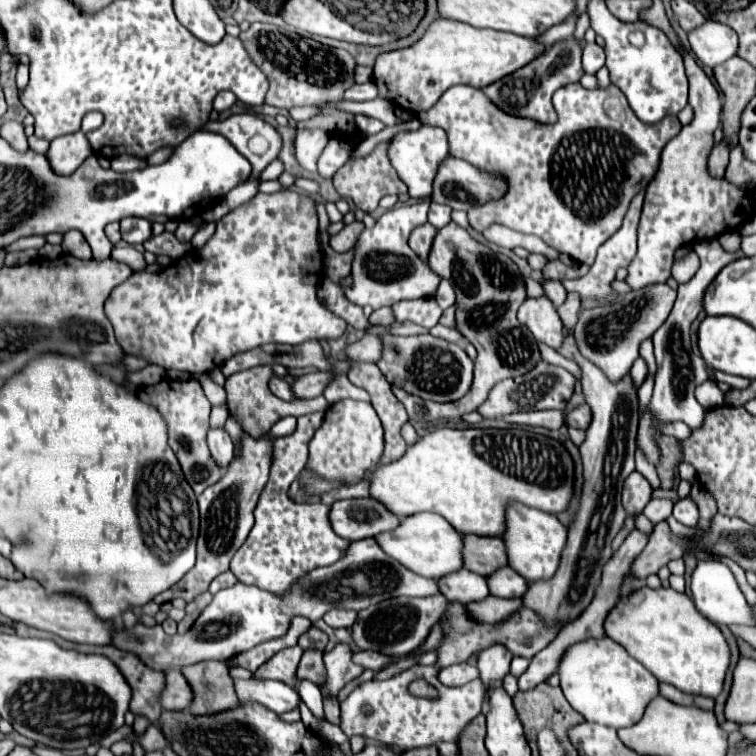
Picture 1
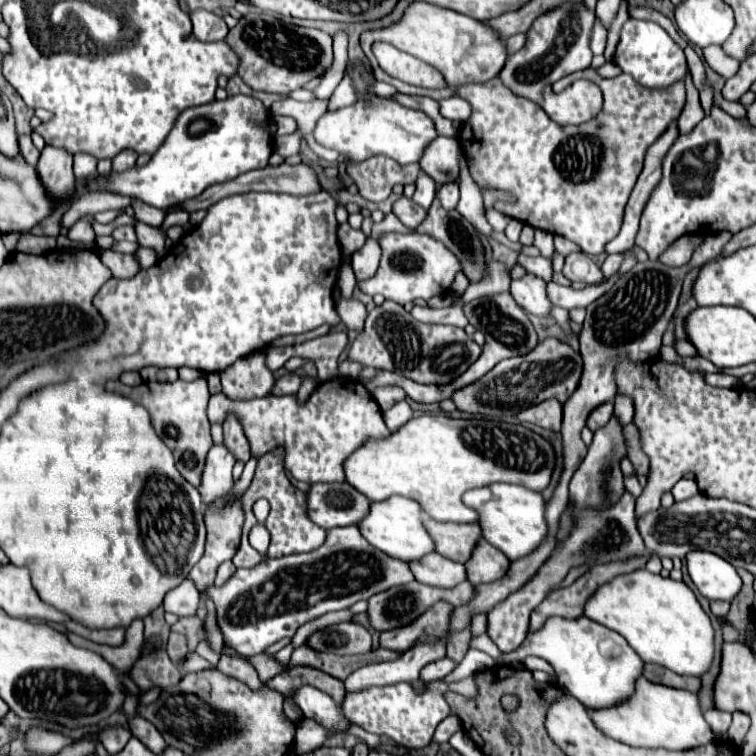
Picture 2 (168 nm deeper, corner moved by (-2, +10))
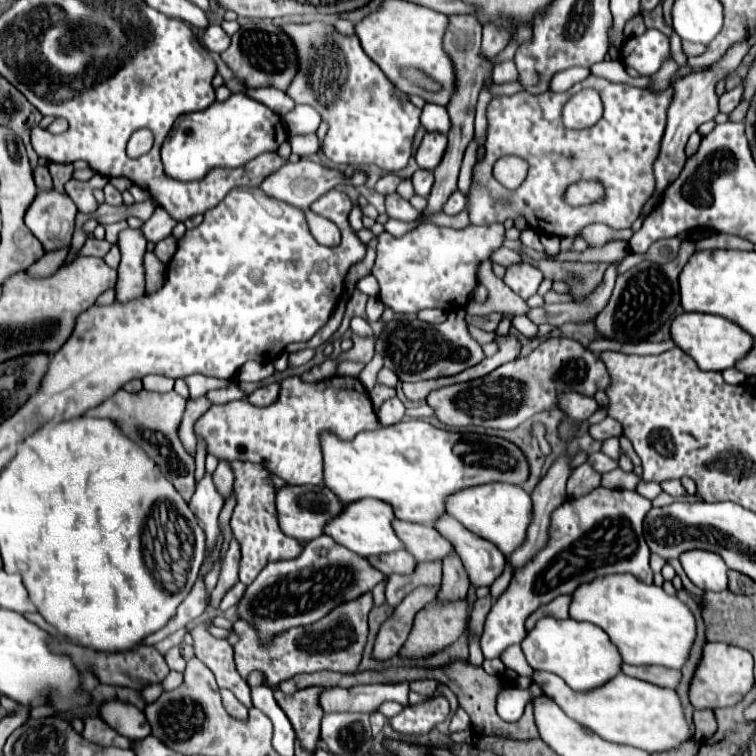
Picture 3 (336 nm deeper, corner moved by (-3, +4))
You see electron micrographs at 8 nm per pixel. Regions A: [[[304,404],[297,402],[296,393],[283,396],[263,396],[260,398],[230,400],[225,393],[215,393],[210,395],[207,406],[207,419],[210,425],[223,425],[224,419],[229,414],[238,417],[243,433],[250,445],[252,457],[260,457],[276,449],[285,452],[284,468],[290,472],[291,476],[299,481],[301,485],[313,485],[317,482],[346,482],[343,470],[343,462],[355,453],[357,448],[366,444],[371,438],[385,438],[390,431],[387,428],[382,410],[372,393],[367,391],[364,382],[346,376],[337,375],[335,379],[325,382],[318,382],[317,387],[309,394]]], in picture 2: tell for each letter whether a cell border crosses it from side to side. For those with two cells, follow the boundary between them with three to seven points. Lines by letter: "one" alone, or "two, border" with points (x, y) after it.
A: one

